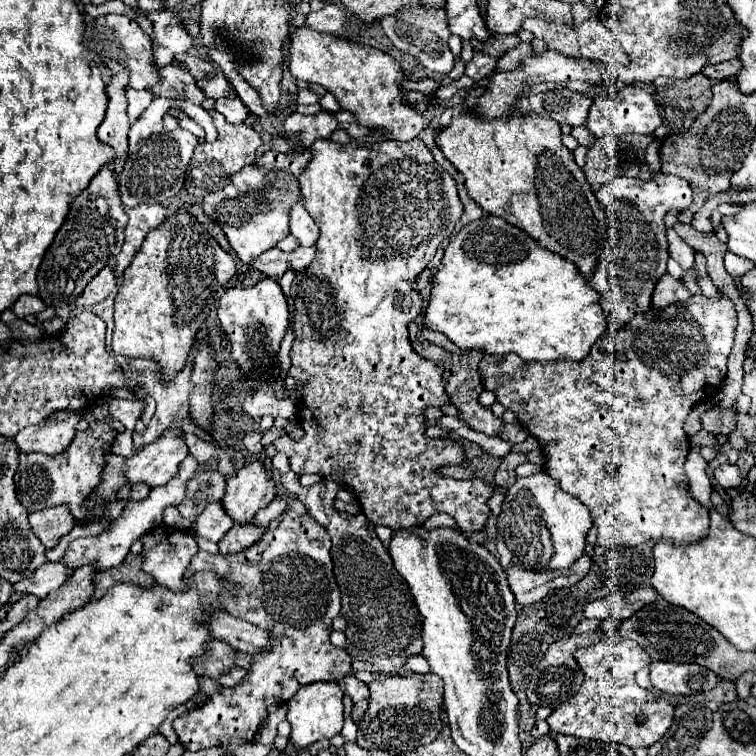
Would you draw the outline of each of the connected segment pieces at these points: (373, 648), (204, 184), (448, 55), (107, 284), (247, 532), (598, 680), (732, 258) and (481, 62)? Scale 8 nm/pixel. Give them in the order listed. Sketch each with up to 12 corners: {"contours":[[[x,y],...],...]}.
{"contours":[[[334,481],[280,483],[328,531],[352,671],[422,653],[422,617],[372,521],[334,509]],[[210,109],[218,139],[196,145],[186,191],[228,185],[256,159],[260,135]],[[446,9],[384,21],[386,37],[428,71],[450,73]],[[106,265],[84,289],[78,307],[108,297],[116,285],[114,265]],[[234,525],[218,543],[222,555],[234,555],[264,535],[256,525]],[[610,635],[572,655],[584,683],[550,733],[654,745],[674,705],[638,687],[652,661]],[[727,251],[724,265],[732,277],[742,276],[755,267],[749,259]],[[474,53],[464,73],[482,81],[496,69],[498,57]]]}

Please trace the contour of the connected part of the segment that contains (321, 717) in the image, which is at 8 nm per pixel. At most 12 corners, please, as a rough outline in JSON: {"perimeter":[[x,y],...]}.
{"perimeter":[[338,683],[306,685],[288,701],[296,749],[342,731]]}

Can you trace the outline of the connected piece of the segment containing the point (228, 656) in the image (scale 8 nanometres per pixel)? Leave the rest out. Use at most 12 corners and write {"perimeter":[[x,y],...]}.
{"perimeter":[[212,639],[192,661],[198,675],[218,679],[234,667],[234,649]]}

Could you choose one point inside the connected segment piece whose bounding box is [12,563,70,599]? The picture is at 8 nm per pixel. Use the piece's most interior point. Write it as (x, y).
(50, 576)

